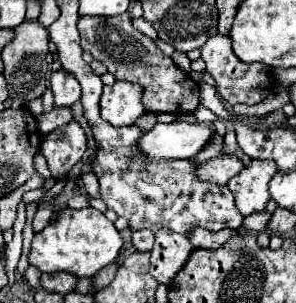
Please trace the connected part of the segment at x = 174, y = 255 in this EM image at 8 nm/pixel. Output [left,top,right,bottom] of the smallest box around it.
[151,229,193,283]

